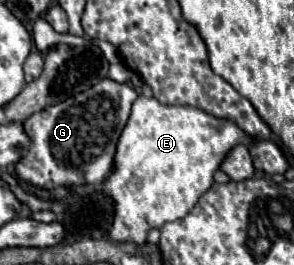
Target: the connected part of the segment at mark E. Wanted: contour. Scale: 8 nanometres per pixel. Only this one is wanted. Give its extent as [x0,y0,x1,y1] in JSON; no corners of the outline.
[102,95,252,243]

